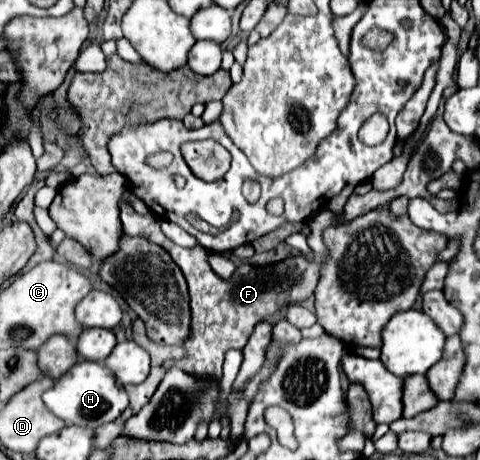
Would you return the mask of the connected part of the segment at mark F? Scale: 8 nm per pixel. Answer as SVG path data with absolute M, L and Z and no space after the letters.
M120 205L120 219L124 233L130 235L144 235L152 243L158 243L160 247L166 247L174 259L174 263L182 269L186 281L188 281L188 291L190 291L190 309L192 309L192 323L190 323L190 335L184 341L186 357L180 361L174 361L180 369L186 369L188 373L194 373L198 377L222 377L222 363L224 355L230 349L244 349L248 343L248 337L252 335L256 323L264 321L264 317L270 317L278 311L282 311L288 305L306 301L320 279L320 267L326 257L326 245L322 239L322 233L326 227L332 227L338 219L342 217L340 213L332 213L330 209L322 209L310 217L310 235L308 235L308 245L314 253L314 259L306 259L304 255L300 257L288 257L280 263L274 265L248 265L240 263L236 271L232 273L230 279L216 277L206 261L208 253L200 247L180 247L172 243L162 231L160 231L160 219L154 217L154 213L148 215L138 215L130 205Z

